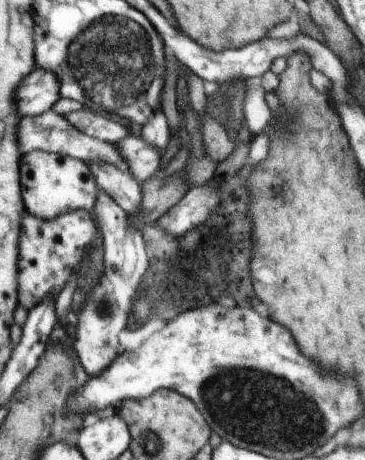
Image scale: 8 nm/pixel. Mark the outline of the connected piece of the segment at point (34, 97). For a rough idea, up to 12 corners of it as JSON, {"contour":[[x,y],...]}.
{"contour":[[36,68],[16,94],[20,116],[49,111],[60,97],[53,70]]}

